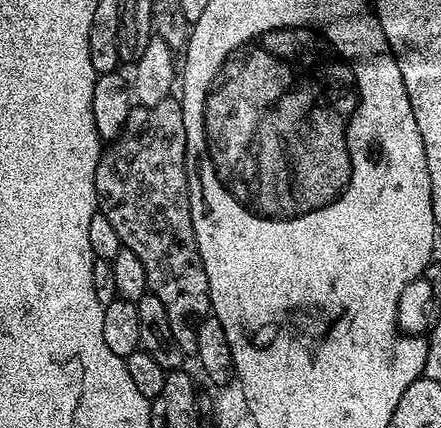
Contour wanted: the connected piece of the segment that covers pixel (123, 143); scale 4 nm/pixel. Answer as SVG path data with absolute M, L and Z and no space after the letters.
M168 98L157 106L135 106L127 116L119 135L102 149L97 170L95 189L99 199L98 211L107 219L109 227L122 247L133 250L145 270L147 290L165 306L169 327L184 357L194 357L197 350L199 323L211 312L211 293L207 291L207 275L201 262L197 238L193 230L191 203L187 193L187 139L183 105L178 99Z

